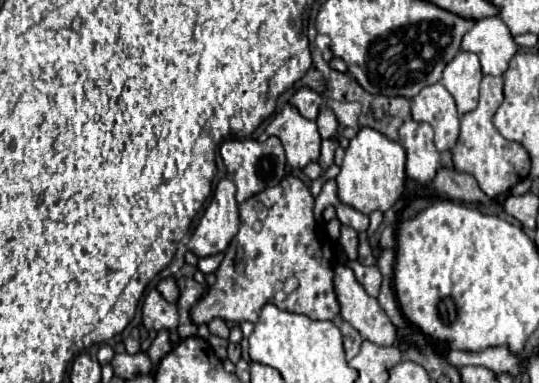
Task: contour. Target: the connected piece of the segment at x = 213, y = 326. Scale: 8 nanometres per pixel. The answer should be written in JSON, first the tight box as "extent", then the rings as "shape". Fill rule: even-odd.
{"extent":[209,318,229,338],"shape":[[[215,318],[215,320],[209,322],[209,332],[215,334],[215,336],[219,336],[219,338],[229,338],[229,326],[221,318]]]}

